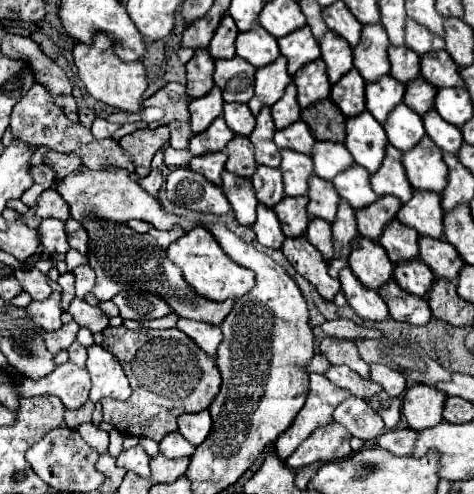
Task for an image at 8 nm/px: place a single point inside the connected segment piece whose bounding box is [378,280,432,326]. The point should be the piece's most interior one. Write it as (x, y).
(405, 308)

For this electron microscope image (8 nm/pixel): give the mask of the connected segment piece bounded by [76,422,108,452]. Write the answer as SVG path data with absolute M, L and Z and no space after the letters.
M90 422L80 424L76 430L78 430L80 436L82 436L92 448L96 448L98 452L108 450L108 432L102 432L100 428L96 428L96 426L90 424Z

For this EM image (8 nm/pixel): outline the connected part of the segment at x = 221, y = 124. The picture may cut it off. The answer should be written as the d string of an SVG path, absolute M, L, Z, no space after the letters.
M216 118L212 122L212 126L206 132L200 132L196 136L192 136L190 140L190 152L192 156L204 156L210 152L222 152L226 148L226 144L234 138L232 130L226 126L224 118Z

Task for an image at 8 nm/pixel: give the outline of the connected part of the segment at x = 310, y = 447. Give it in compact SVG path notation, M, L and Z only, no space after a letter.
M332 422L330 426L316 430L306 442L302 442L302 446L298 446L298 450L286 460L286 464L298 470L316 462L346 458L352 454L348 442L350 442L350 434L346 434L346 428Z

